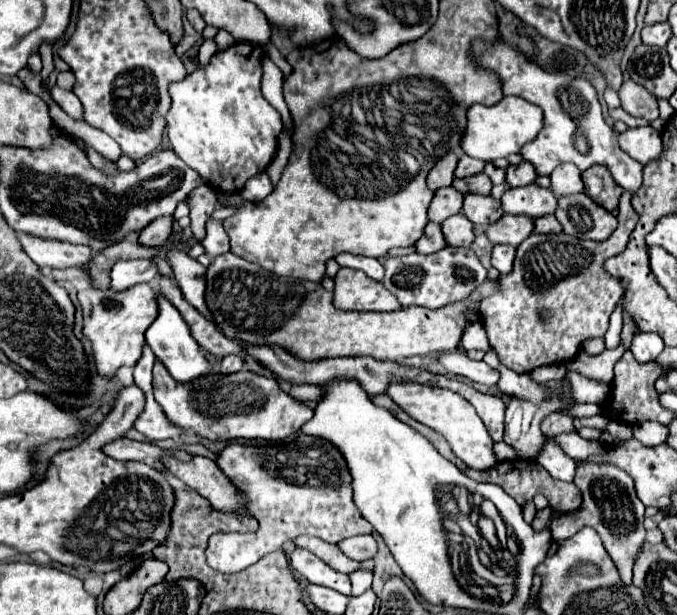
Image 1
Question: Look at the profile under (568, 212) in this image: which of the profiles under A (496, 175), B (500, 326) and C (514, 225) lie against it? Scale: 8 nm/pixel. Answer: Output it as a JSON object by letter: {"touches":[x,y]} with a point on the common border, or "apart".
{"A":"apart","B":{"touches":[592,239]},"C":"apart"}

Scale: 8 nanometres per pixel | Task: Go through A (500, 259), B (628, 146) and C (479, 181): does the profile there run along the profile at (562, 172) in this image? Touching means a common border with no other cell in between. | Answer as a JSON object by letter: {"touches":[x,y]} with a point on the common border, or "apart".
{"A":"apart","B":"apart","C":"apart"}

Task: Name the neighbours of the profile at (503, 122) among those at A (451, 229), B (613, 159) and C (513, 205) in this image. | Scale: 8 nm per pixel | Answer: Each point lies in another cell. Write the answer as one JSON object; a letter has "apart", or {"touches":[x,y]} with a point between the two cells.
{"A":"apart","B":{"touches":[535,105]},"C":"apart"}

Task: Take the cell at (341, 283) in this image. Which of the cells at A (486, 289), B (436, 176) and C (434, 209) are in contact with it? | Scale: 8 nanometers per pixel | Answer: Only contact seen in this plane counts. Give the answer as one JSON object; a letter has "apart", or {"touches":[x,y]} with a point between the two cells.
{"A":{"touches":[359,310]},"B":"apart","C":"apart"}

